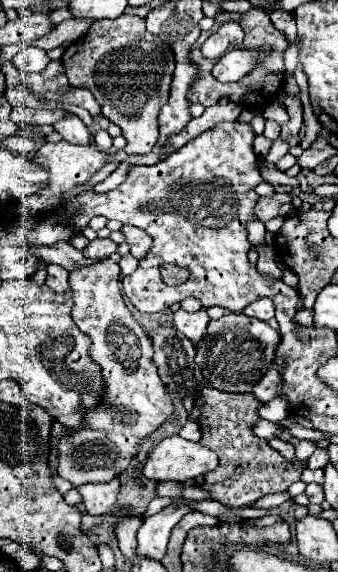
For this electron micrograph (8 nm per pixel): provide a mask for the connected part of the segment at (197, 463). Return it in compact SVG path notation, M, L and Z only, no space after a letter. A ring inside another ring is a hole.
M180 436L164 438L148 456L144 476L150 480L186 482L204 476L218 466L218 456L198 442Z

